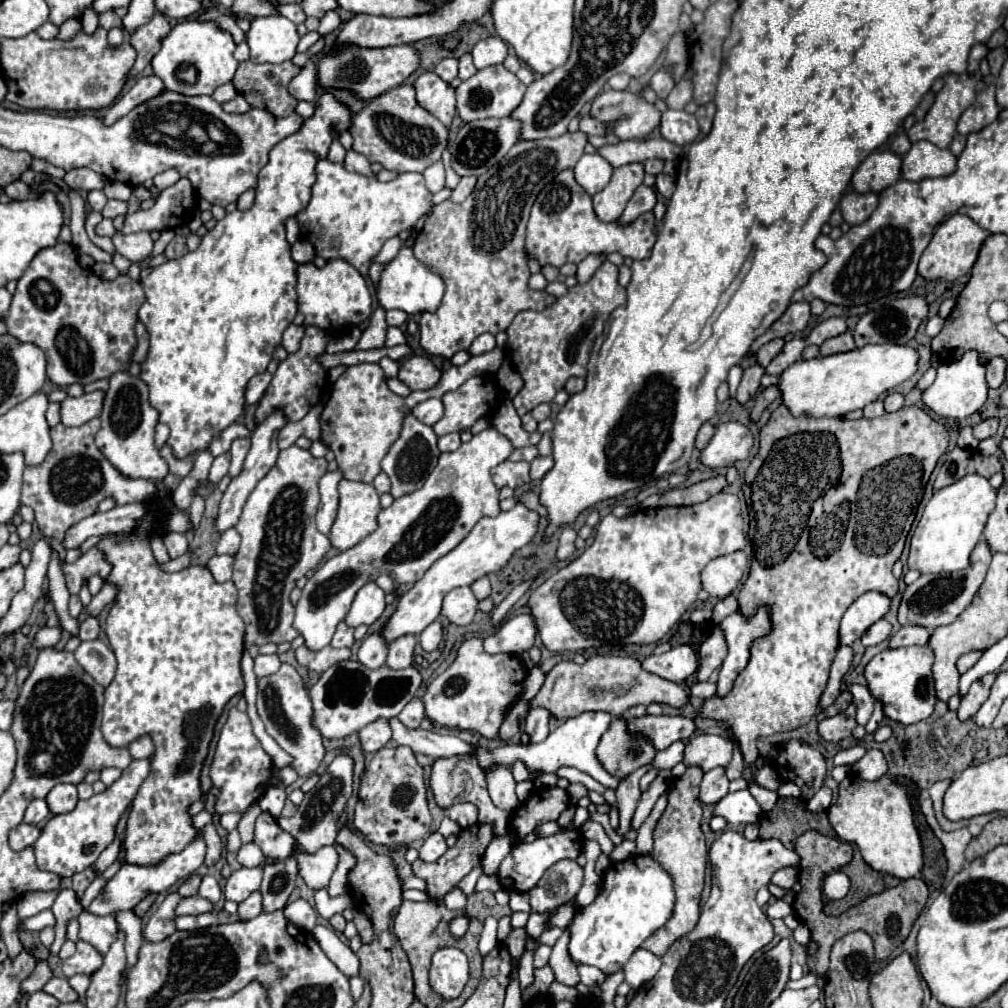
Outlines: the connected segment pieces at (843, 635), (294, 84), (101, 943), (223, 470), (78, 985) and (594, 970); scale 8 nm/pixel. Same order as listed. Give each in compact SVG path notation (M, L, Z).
M874 591L858 597L840 621L840 645L852 645L862 633L874 625L890 607L890 599L886 595L878 595Z
M308 61L304 69L290 81L290 95L294 95L298 101L316 101L316 79L314 79L314 61Z
M82 911L78 915L78 921L80 921L80 939L90 943L102 955L106 955L118 935L118 925L114 915L98 917L92 915L90 911Z
M224 453L224 455L216 457L212 467L210 467L210 475L208 475L210 483L218 483L228 473L228 467L230 467L230 453Z
M76 975L76 977L70 977L68 983L78 993L78 999L84 1003L84 993L86 993L86 987L90 985L90 977L88 975Z
M578 967L578 973L580 973L580 981L588 987L600 987L606 979L606 975L598 967Z

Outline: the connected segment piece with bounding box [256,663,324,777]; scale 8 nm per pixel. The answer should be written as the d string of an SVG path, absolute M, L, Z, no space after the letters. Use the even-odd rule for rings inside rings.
M282 663L282 667L274 675L258 679L256 709L258 709L260 719L266 725L268 735L274 737L276 743L294 757L292 769L300 777L312 775L324 757L324 745L322 745L322 735L318 735L318 731L314 731L310 723L312 707L310 707L310 697L306 695L304 681L292 665Z

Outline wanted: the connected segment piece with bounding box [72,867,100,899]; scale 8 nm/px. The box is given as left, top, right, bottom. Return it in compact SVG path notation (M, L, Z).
M88 867L88 869L84 869L84 871L80 871L80 873L76 873L76 875L72 877L72 889L76 891L76 897L78 897L78 899L82 899L86 887L88 887L98 875L100 875L100 873L96 873L92 867Z

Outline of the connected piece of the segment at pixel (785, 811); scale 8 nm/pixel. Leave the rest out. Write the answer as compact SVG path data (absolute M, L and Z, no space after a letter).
M780 797L776 807L760 817L760 839L776 837L788 849L794 849L796 839L808 829L824 831L824 819L818 819L806 809L806 803L792 797Z

